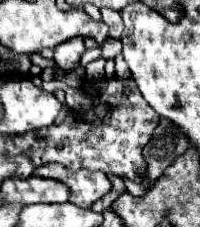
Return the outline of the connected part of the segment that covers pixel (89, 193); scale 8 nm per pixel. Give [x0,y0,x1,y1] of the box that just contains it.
[35,163,111,209]

